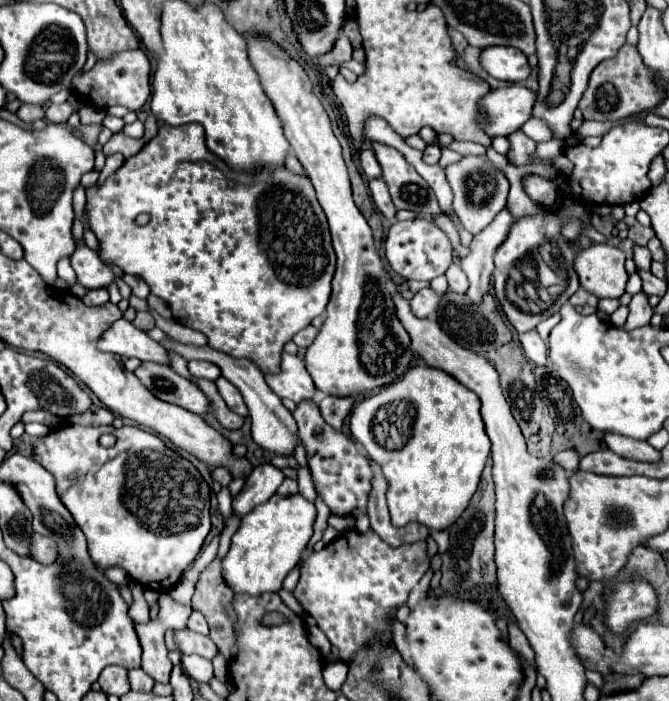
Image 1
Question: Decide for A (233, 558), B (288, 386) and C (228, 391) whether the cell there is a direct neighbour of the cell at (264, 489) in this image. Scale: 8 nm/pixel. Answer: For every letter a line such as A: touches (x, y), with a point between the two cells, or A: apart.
A: touches (259, 503)
B: apart
C: apart

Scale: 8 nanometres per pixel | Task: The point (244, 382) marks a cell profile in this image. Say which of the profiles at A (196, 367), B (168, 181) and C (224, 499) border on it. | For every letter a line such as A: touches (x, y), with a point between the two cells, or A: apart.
A: touches (209, 362)
B: touches (237, 357)
C: apart

